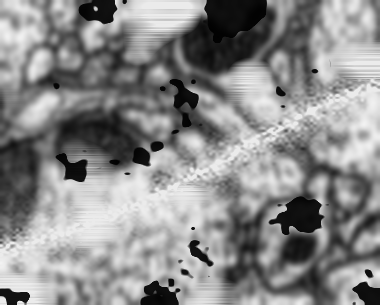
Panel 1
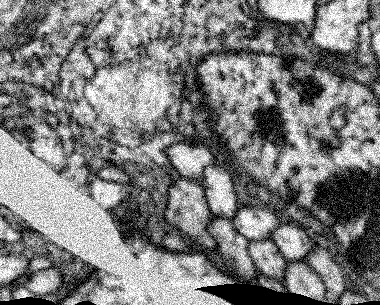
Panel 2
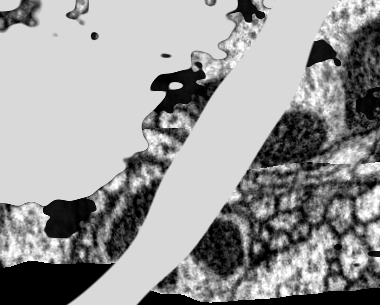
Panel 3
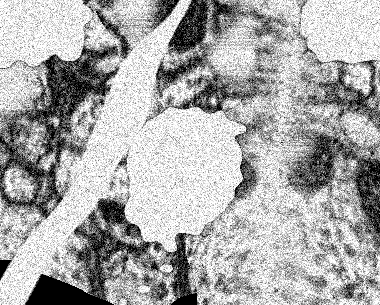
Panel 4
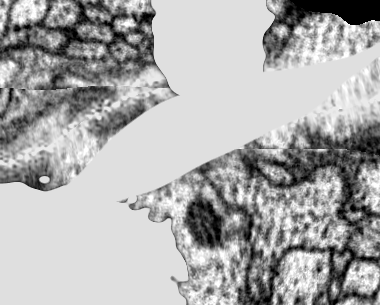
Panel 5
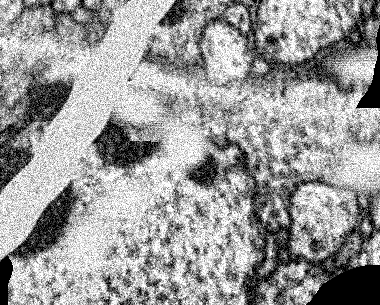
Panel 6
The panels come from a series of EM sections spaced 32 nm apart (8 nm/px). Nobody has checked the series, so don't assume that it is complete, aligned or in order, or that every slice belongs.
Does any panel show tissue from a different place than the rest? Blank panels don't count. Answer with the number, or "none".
2

